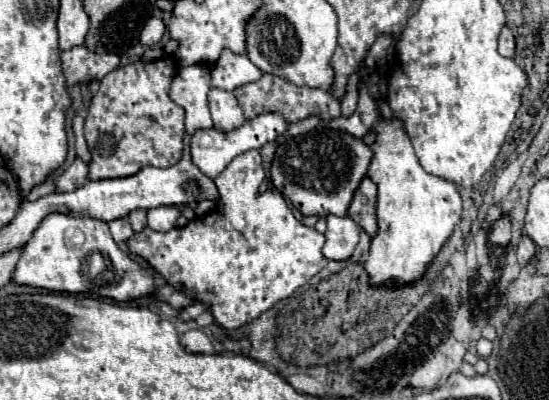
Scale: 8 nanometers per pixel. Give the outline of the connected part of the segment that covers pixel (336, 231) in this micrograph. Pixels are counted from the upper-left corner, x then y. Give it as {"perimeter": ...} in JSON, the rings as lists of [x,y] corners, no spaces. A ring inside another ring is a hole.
{"perimeter":[[[328,216],[326,246],[322,248],[328,260],[348,260],[358,244],[360,226],[350,216]]]}

